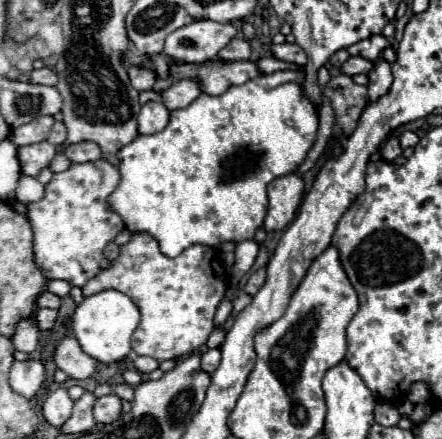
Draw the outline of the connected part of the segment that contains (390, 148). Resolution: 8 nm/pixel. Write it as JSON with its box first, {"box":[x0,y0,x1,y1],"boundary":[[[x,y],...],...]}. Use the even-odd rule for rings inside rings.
{"box":[380,138,402,162],"boundary":[[[388,138],[386,142],[384,142],[384,146],[382,146],[382,150],[380,150],[380,154],[382,154],[382,158],[386,160],[386,162],[392,162],[392,160],[396,160],[400,154],[402,154],[402,148],[400,148],[400,144],[398,144],[398,138]]]}

